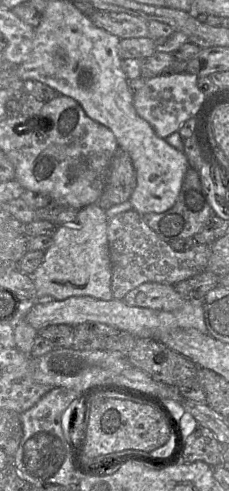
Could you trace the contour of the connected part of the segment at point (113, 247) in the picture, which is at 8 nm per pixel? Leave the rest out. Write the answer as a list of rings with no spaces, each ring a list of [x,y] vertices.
[[[133,209],[108,220],[107,239],[111,260],[111,290],[113,298],[119,300],[130,290],[146,282],[174,285],[200,274],[206,270],[210,257],[210,244],[195,244],[188,251],[175,251]]]

